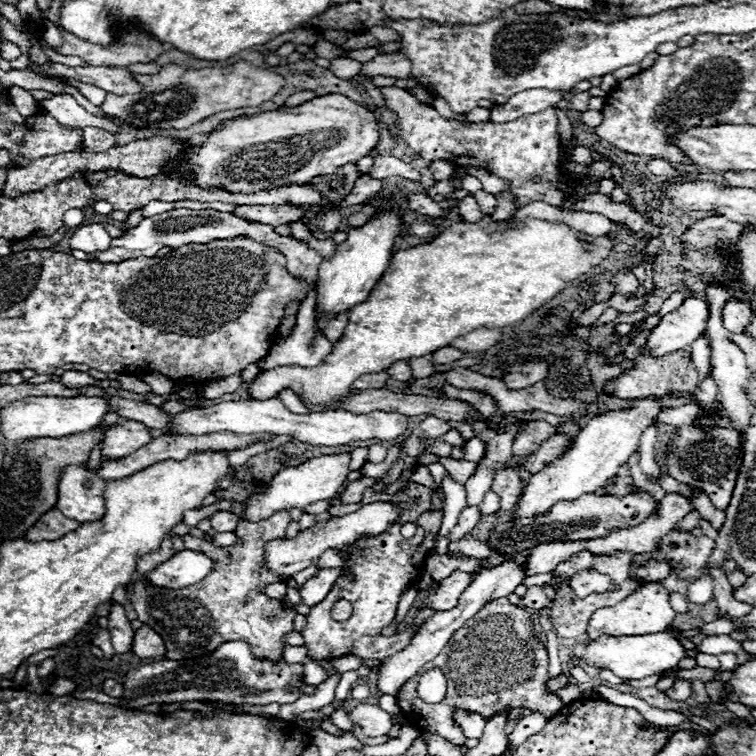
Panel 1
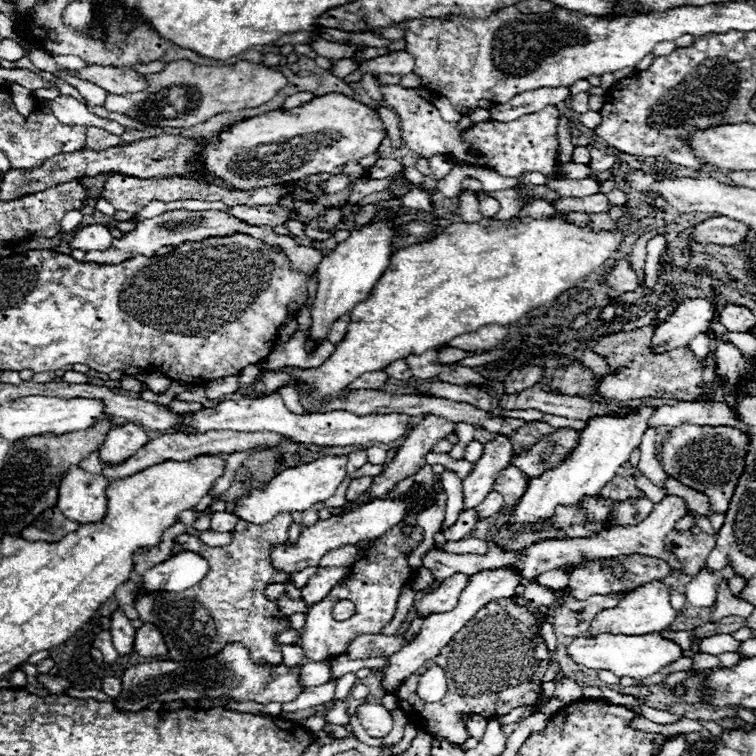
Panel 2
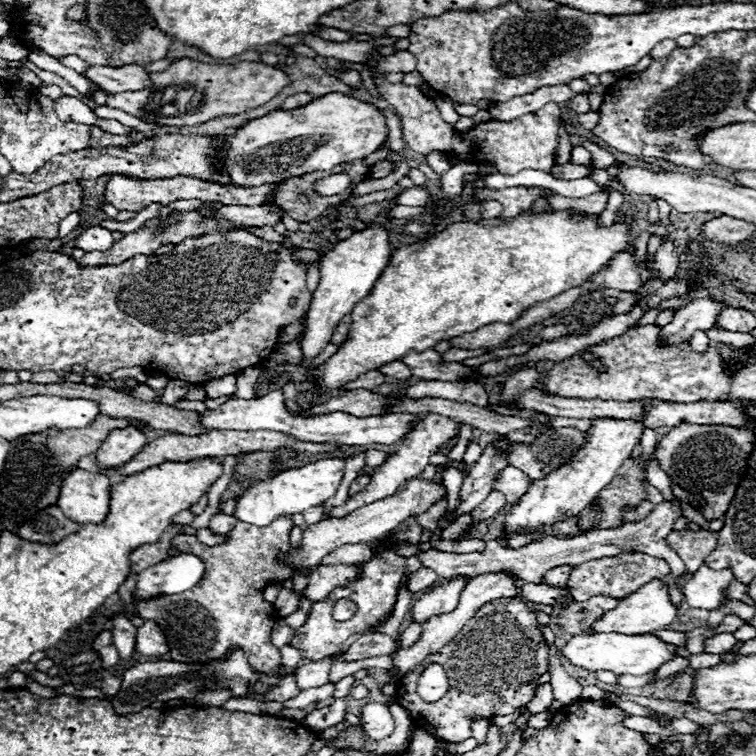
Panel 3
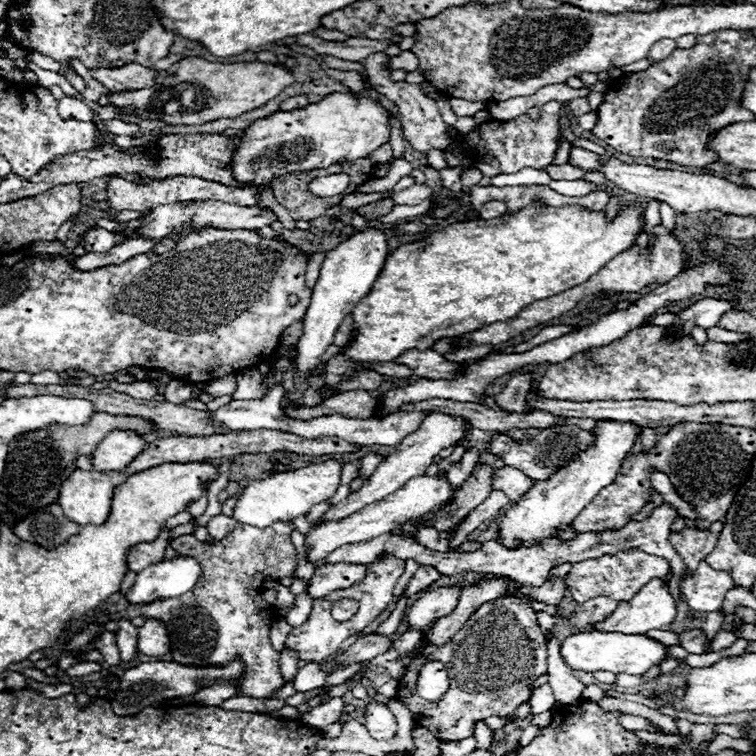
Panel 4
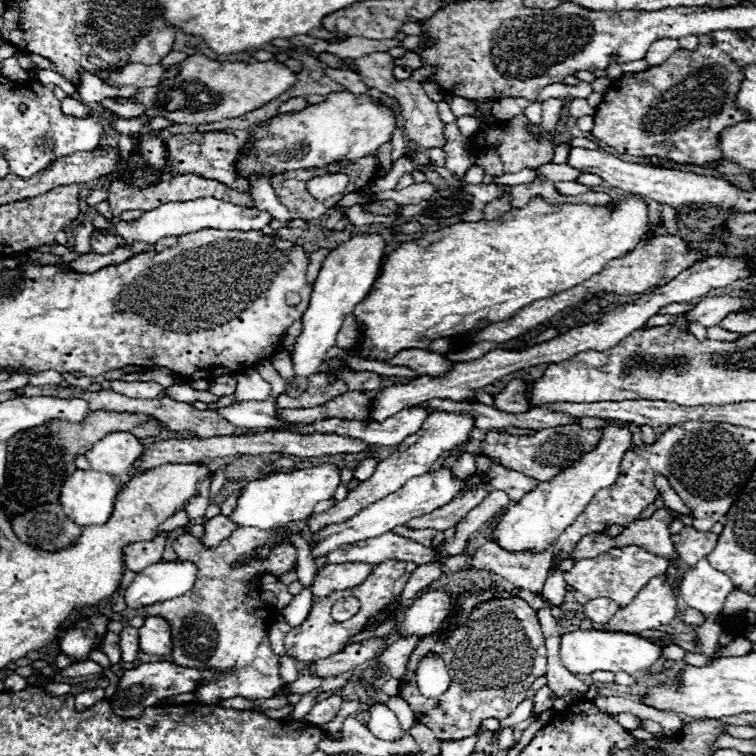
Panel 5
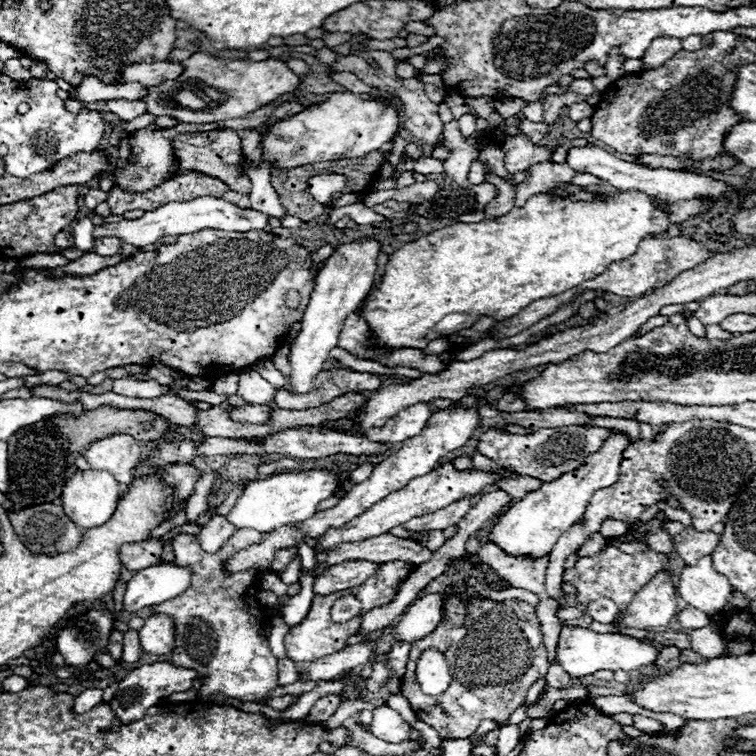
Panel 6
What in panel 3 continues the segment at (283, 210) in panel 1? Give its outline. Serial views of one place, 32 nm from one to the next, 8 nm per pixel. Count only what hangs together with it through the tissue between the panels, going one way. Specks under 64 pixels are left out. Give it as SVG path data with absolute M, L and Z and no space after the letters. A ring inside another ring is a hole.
M222 206L216 212L244 226L274 226L282 222L282 214L276 206Z

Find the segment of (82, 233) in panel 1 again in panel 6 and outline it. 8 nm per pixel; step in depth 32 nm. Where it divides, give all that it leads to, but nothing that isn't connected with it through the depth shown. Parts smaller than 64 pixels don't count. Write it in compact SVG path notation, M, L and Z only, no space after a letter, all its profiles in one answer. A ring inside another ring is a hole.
M112 236L94 240L94 252L100 254L100 256L112 256L112 254L116 254L120 250L120 246L122 246L122 240L116 240Z

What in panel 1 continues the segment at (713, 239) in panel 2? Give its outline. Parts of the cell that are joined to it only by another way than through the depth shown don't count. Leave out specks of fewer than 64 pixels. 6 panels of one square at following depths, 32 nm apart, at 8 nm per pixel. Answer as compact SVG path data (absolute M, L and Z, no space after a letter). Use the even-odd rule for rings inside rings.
M712 216L690 224L688 230L680 236L680 240L684 244L684 250L700 250L704 246L722 242L726 238L732 238L734 242L738 242L742 228L744 228L742 224L730 222L724 216Z

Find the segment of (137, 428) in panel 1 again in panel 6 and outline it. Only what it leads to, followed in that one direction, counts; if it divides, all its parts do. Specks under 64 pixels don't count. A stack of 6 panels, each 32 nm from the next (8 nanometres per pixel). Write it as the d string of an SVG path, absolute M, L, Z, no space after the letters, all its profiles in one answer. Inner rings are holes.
M114 434L92 444L84 454L92 470L110 472L120 484L132 482L132 470L140 458L140 442L128 434Z

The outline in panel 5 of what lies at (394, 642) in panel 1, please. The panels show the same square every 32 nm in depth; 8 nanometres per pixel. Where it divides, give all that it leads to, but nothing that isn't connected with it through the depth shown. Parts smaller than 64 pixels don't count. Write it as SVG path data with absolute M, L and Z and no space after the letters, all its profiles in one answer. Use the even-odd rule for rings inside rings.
M366 638L366 640L360 640L360 642L346 646L346 650L338 652L336 656L328 656L328 660L318 660L314 664L314 670L320 676L328 678L328 676L344 672L348 668L360 666L368 660L374 660L378 654L384 652L384 648L386 648L384 638Z

